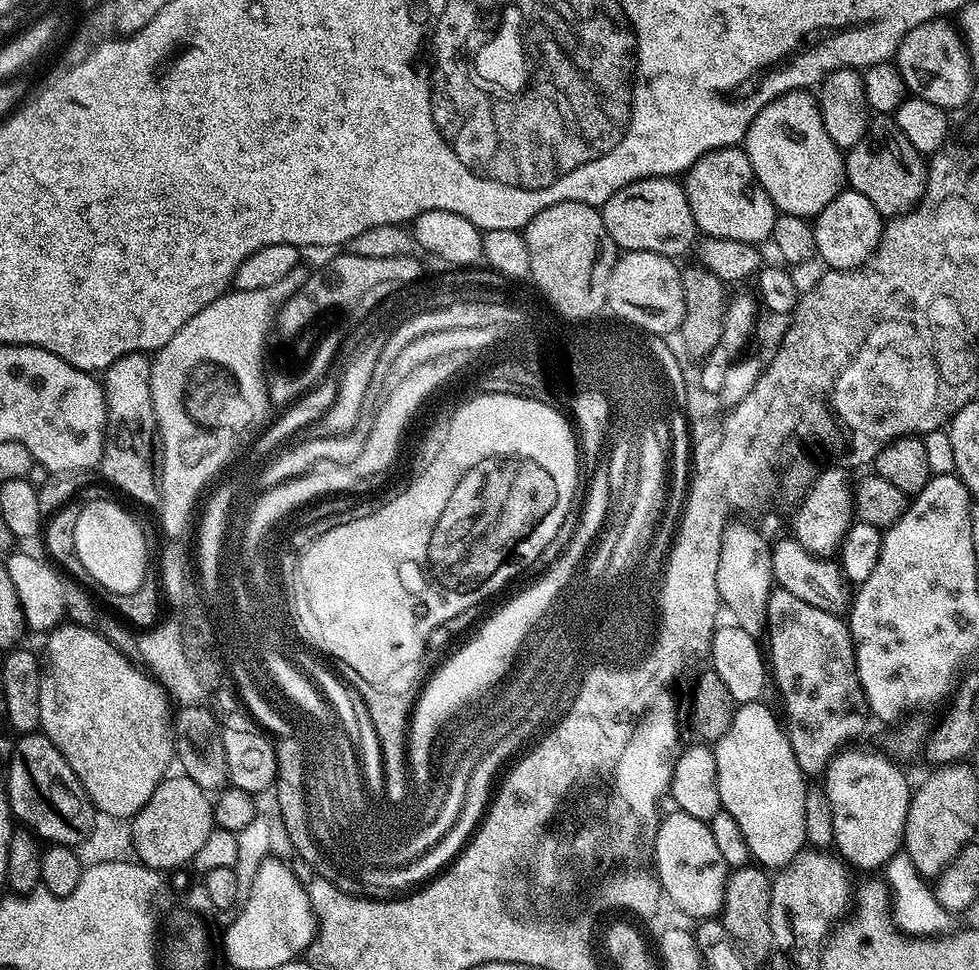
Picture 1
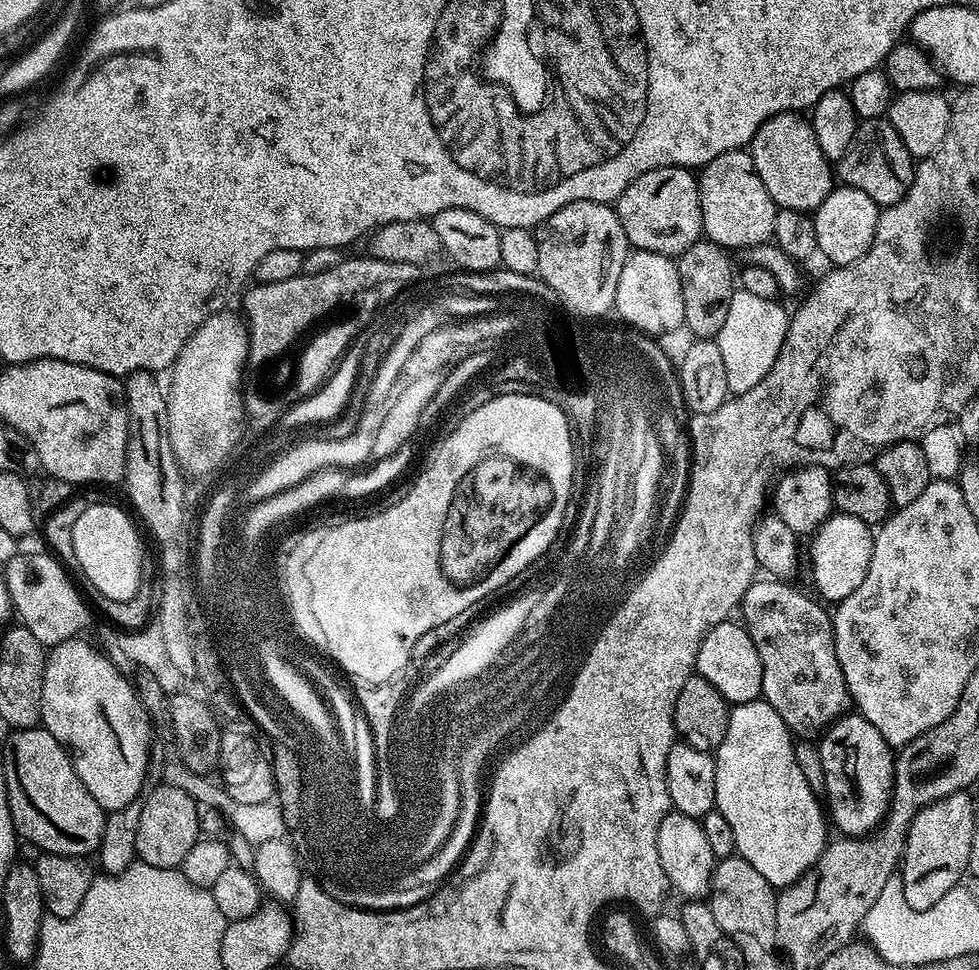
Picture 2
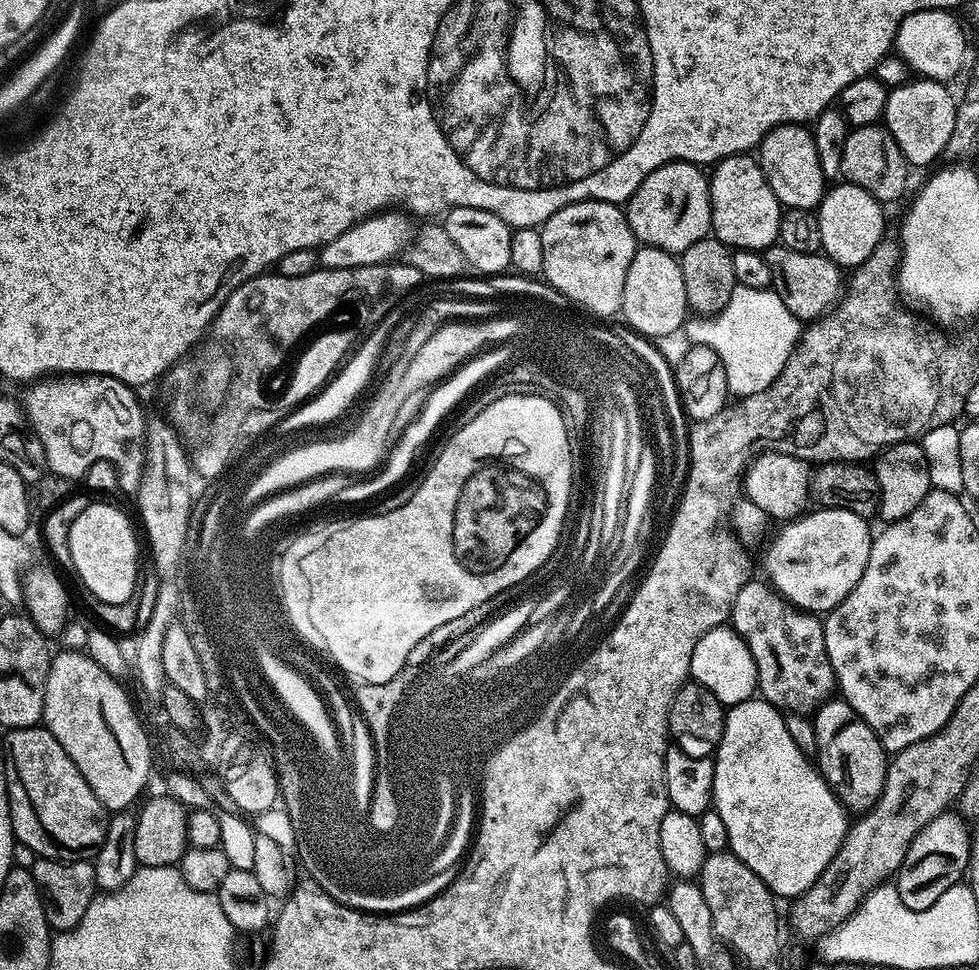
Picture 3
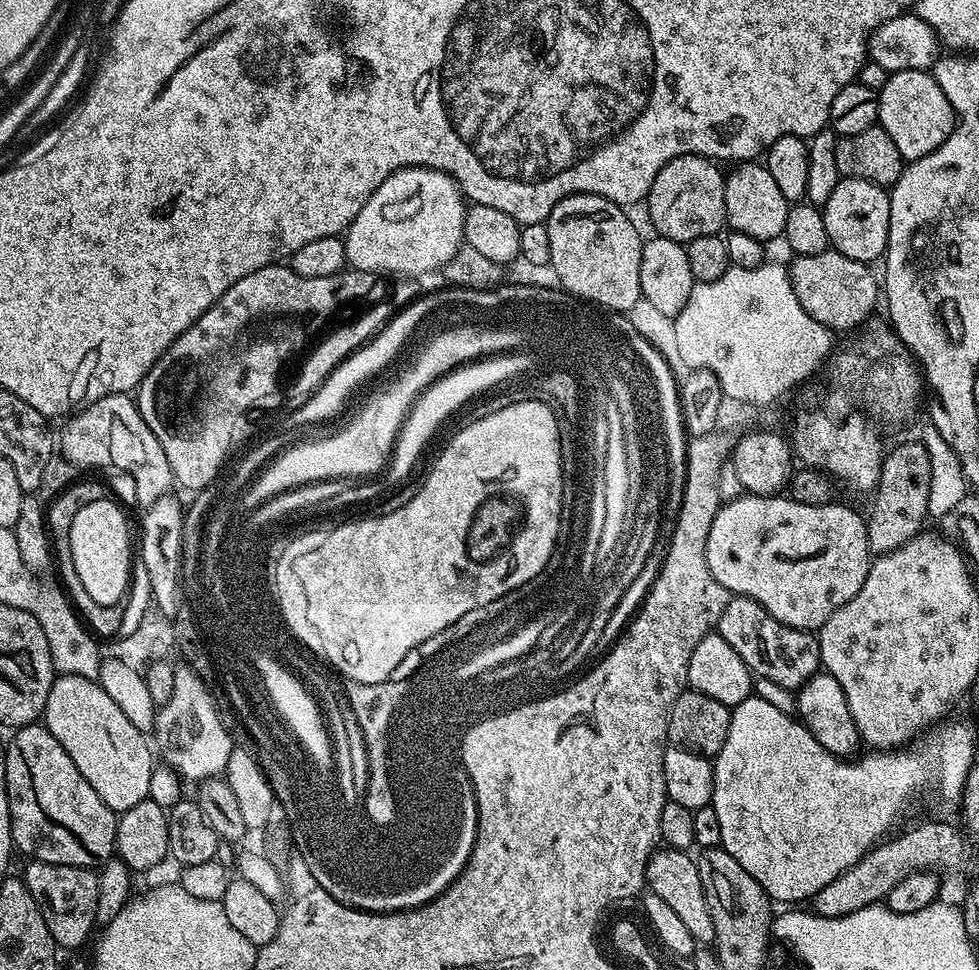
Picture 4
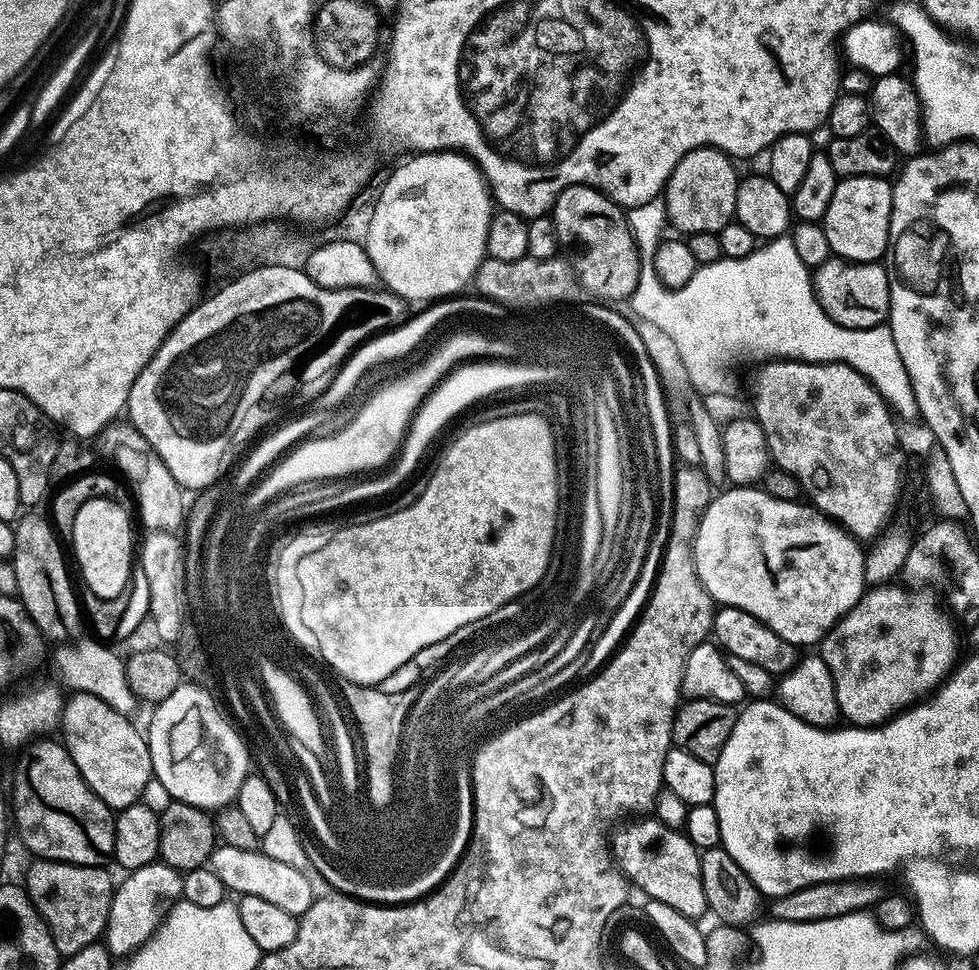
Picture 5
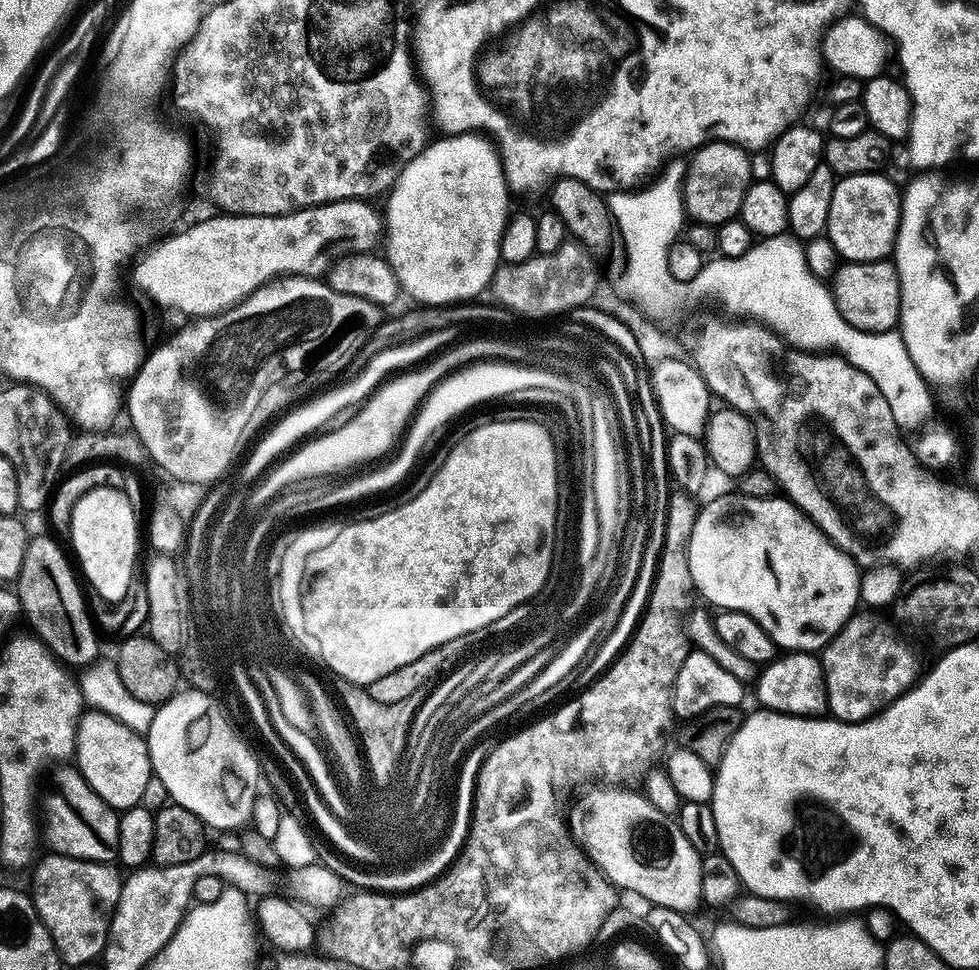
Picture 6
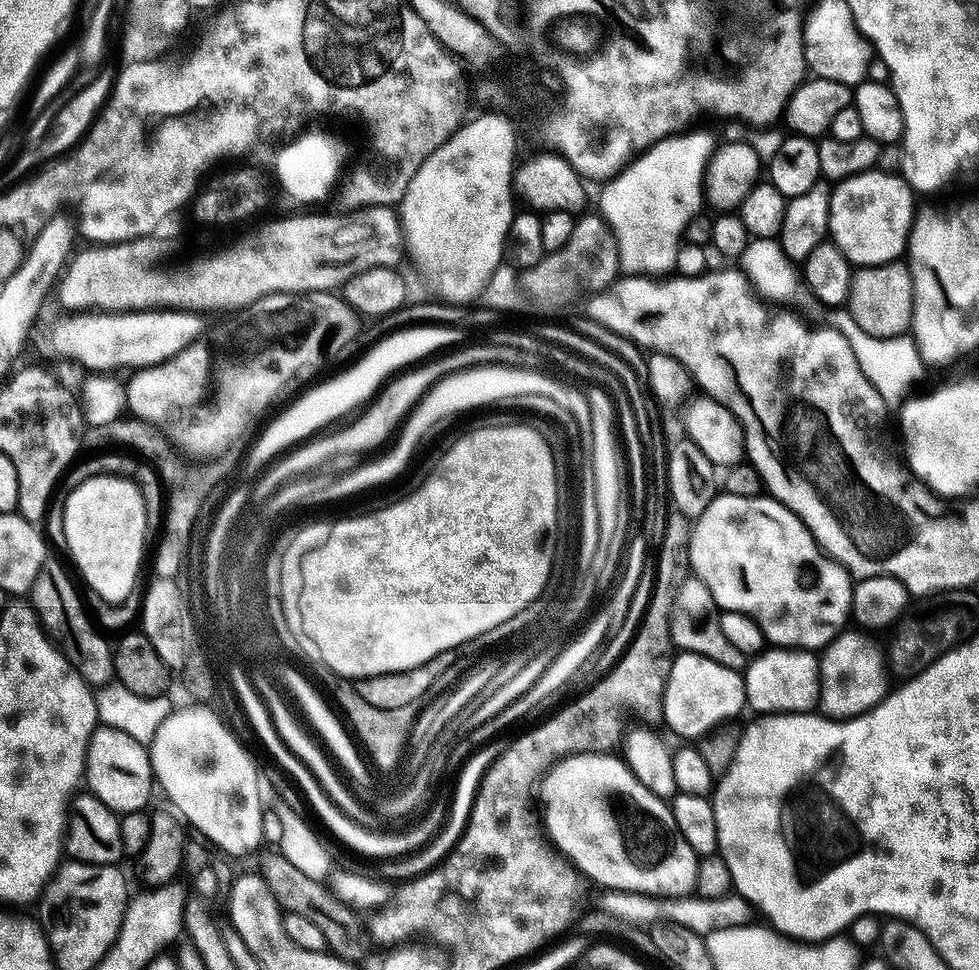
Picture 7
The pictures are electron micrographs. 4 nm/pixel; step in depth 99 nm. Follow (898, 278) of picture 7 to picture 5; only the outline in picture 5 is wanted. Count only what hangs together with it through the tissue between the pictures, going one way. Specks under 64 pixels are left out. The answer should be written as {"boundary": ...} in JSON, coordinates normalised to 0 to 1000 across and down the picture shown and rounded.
{"boundary":[[[847,266],[828,281],[830,299],[840,320],[861,337],[889,338],[902,335],[907,329],[909,295],[906,275],[902,271],[876,272],[872,268]]]}

